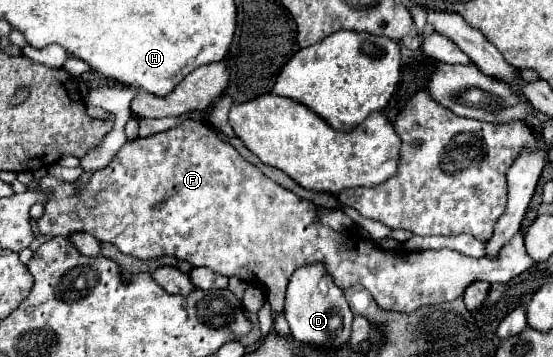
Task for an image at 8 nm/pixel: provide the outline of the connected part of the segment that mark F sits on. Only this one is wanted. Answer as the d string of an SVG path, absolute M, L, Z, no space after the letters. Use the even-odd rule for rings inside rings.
M186 121L180 127L124 143L114 159L102 171L96 171L90 183L76 195L72 193L72 183L56 181L50 175L44 175L40 179L40 187L42 191L54 193L54 197L46 203L44 215L38 219L40 233L50 237L64 237L72 231L86 231L98 241L108 241L122 253L138 259L172 255L188 261L194 267L204 265L226 277L234 275L246 283L260 283L268 291L274 315L284 309L284 295L290 275L308 263L324 263L342 289L354 283L362 283L382 309L398 313L410 313L424 305L454 301L464 295L470 283L476 281L506 283L536 265L524 249L522 233L516 233L514 239L500 251L500 257L492 261L488 257L472 259L450 249L386 253L370 239L320 227L316 225L316 205L270 181L258 167L242 159L232 145L220 141L212 131L212 125L202 121Z

